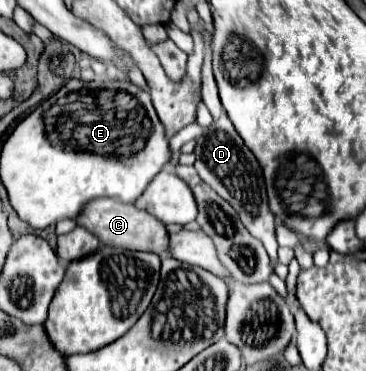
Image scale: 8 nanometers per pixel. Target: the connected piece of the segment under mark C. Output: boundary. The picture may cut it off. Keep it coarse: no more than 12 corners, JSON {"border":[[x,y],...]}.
{"border":[[115,198],[75,222],[107,246],[167,254],[165,226]]}

